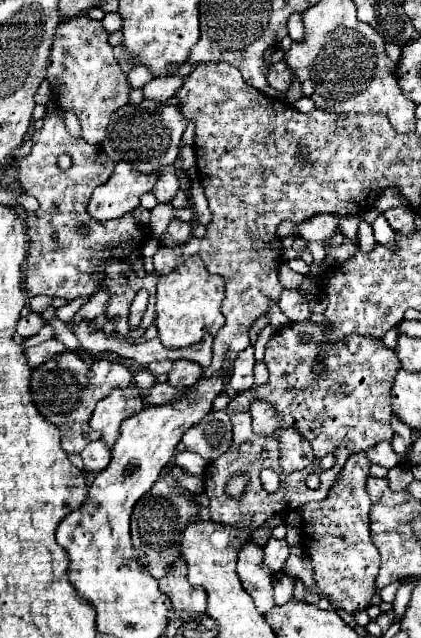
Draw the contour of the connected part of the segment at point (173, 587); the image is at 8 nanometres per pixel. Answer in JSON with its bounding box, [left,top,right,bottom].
[160,559,206,613]

